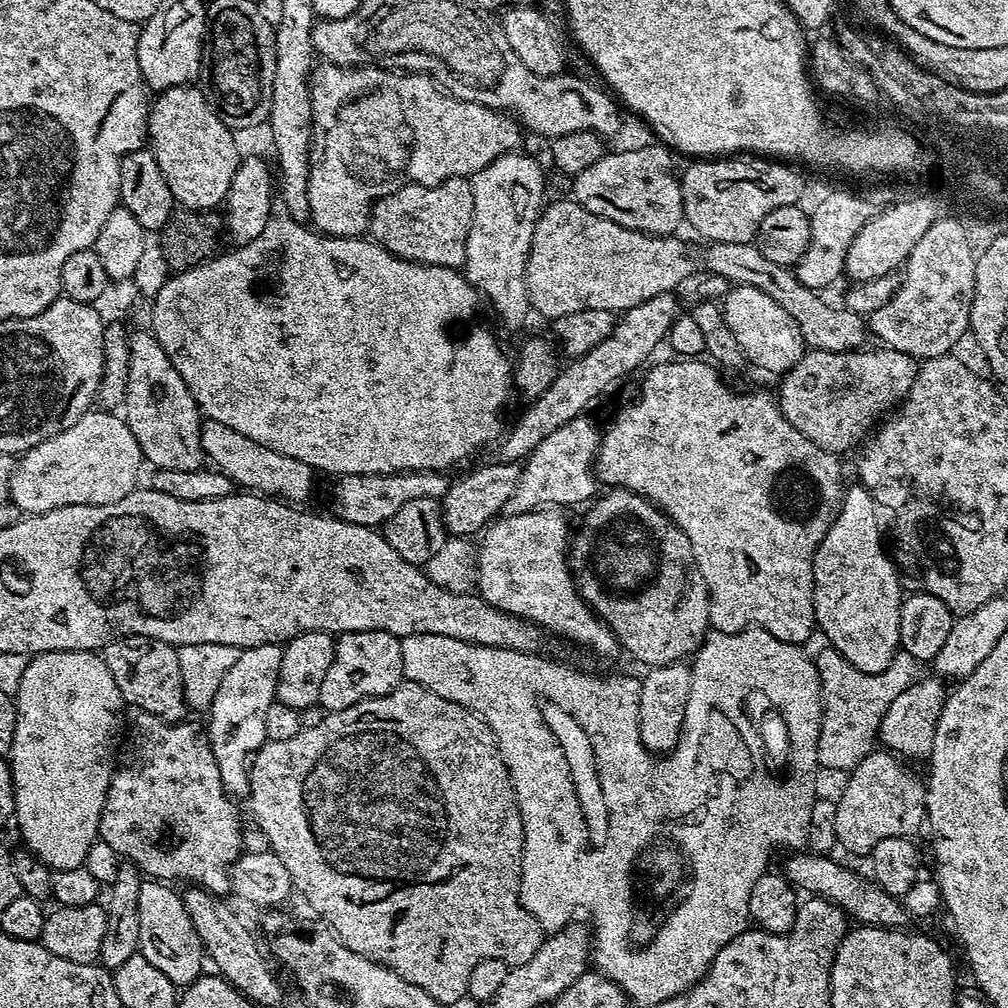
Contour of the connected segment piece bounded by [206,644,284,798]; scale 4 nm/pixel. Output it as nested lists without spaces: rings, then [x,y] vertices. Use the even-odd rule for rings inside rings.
[[[278,644],[241,650],[238,662],[234,662],[226,678],[222,678],[222,686],[218,686],[212,707],[207,709],[208,741],[218,762],[218,772],[222,774],[222,786],[233,798],[247,797],[250,791],[252,757],[268,740],[266,714],[270,706],[277,703],[276,687],[283,653],[283,647]]]

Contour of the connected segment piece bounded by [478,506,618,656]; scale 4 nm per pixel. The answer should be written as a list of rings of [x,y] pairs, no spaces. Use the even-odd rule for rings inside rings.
[[[556,506],[535,508],[533,512],[513,511],[484,529],[484,541],[478,544],[478,595],[506,614],[540,625],[545,633],[557,632],[568,640],[588,644],[589,650],[600,656],[612,656],[618,652],[616,635],[580,597],[572,579],[568,567],[570,528],[568,532],[568,520],[560,512]]]

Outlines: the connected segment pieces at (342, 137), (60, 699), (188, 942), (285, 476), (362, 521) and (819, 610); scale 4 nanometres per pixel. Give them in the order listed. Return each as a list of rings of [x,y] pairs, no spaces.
[[[321,63],[312,73],[312,153],[308,156],[308,197],[310,198],[310,220],[321,233],[330,236],[363,237],[369,231],[372,206],[386,194],[394,194],[407,184],[440,184],[455,176],[471,178],[478,170],[490,166],[494,158],[515,152],[521,147],[522,125],[515,116],[482,106],[478,102],[466,102],[443,91],[439,84],[427,74],[389,70],[384,66],[357,66],[343,68],[340,64]]]
[[[40,652],[31,657],[26,666],[26,674],[22,674],[22,686],[16,691],[14,699],[16,702],[16,725],[14,726],[14,742],[10,753],[10,763],[14,774],[15,827],[20,827],[20,836],[24,839],[23,847],[32,855],[38,856],[47,868],[70,870],[71,868],[81,867],[90,846],[100,835],[102,806],[106,802],[106,794],[112,781],[114,765],[118,760],[118,749],[122,744],[122,729],[126,724],[126,716],[124,720],[124,711],[126,711],[124,699],[118,690],[118,686],[114,686],[114,674],[110,674],[110,670],[106,670],[103,655],[96,652]]]
[[[144,878],[139,891],[139,955],[151,962],[177,989],[183,990],[205,971],[206,953],[204,943],[198,938],[198,930],[194,930],[194,922],[190,922],[190,914],[184,905],[184,897],[175,892],[171,883],[163,880]]]
[[[205,419],[200,428],[202,448],[211,467],[224,472],[232,479],[233,485],[269,498],[279,498],[285,502],[304,502],[312,496],[316,488],[317,473],[306,462],[298,462],[298,458],[286,458],[286,454],[278,454],[266,446],[258,446],[246,434],[238,434],[238,430],[230,430],[230,426],[222,426],[222,422]]]
[[[387,472],[342,476],[335,481],[331,511],[346,522],[379,529],[387,520],[394,518],[394,514],[398,514],[398,509],[406,506],[406,502],[414,502],[414,498],[443,501],[450,483],[449,477],[446,477],[444,472]]]
[[[856,482],[845,491],[840,501],[840,509],[822,542],[816,555],[812,558],[814,574],[814,610],[816,611],[816,627],[829,645],[836,649],[850,666],[862,670],[866,674],[878,674],[890,666],[894,654],[900,647],[900,576],[892,565],[890,557],[884,553],[884,544],[880,541],[880,520],[876,517],[878,505],[864,485]]]

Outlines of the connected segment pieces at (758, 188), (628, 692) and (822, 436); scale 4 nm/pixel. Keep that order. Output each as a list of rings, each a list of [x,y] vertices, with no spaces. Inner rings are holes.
[[[700,158],[695,162],[689,163],[685,172],[680,176],[680,189],[682,190],[682,206],[684,207],[684,218],[687,227],[692,227],[700,236],[705,236],[705,241],[717,244],[718,242],[742,242],[743,244],[751,244],[755,241],[758,226],[762,226],[762,218],[766,218],[766,214],[770,214],[774,210],[778,210],[778,206],[790,206],[791,204],[800,204],[803,198],[803,192],[806,187],[806,180],[803,180],[798,173],[792,168],[787,168],[787,163],[773,162],[768,158]]]
[[[405,636],[401,639],[400,645],[402,646],[402,670],[404,671],[404,680],[417,684],[418,686],[426,686],[430,690],[434,690],[434,694],[442,694],[442,698],[450,698],[450,702],[458,702],[458,706],[466,706],[474,714],[478,714],[486,722],[486,726],[490,726],[490,730],[494,730],[494,738],[498,742],[498,750],[502,754],[502,758],[506,762],[508,767],[508,773],[512,779],[512,788],[516,791],[516,801],[518,802],[518,810],[520,811],[520,817],[522,818],[522,826],[524,827],[524,849],[522,850],[522,874],[520,875],[520,905],[523,906],[527,912],[530,913],[533,918],[544,927],[545,933],[551,934],[553,932],[558,932],[560,929],[565,928],[566,925],[573,923],[574,917],[572,916],[575,912],[589,912],[592,915],[592,920],[590,919],[590,935],[594,941],[592,945],[592,950],[590,953],[590,960],[593,965],[602,973],[606,978],[610,978],[612,981],[624,991],[625,996],[628,997],[629,1001],[633,1005],[635,1004],[648,1004],[648,1006],[654,1006],[658,1002],[662,1002],[666,998],[674,998],[678,994],[687,992],[689,988],[692,988],[697,982],[708,973],[708,967],[712,965],[712,957],[720,949],[722,944],[730,942],[734,938],[738,938],[738,934],[749,931],[750,928],[750,913],[752,911],[752,887],[754,882],[758,878],[762,878],[765,872],[769,871],[770,864],[768,864],[768,859],[772,856],[772,851],[775,848],[792,848],[788,850],[800,850],[805,847],[807,842],[807,830],[809,829],[810,823],[810,812],[814,807],[816,799],[818,797],[818,791],[814,785],[812,785],[812,771],[817,771],[818,768],[818,738],[820,737],[820,723],[822,722],[822,702],[820,701],[820,679],[818,678],[818,670],[814,663],[813,657],[811,655],[807,656],[804,653],[805,649],[798,644],[787,644],[781,640],[777,640],[772,646],[772,654],[774,657],[774,662],[772,662],[772,676],[771,678],[765,678],[764,684],[768,684],[768,692],[773,694],[778,694],[784,701],[786,706],[786,715],[788,719],[788,725],[790,726],[790,743],[792,758],[790,761],[790,771],[785,780],[772,780],[773,778],[765,779],[763,782],[753,783],[753,788],[743,788],[742,785],[736,784],[736,780],[732,777],[732,772],[739,773],[740,763],[742,762],[742,754],[738,753],[736,750],[736,740],[734,738],[728,738],[727,732],[723,729],[723,724],[721,720],[712,720],[708,725],[710,726],[710,734],[704,734],[704,728],[707,723],[699,715],[695,717],[694,722],[689,723],[685,727],[684,731],[680,734],[680,741],[676,743],[676,747],[672,749],[671,752],[667,753],[663,758],[659,755],[647,752],[644,748],[643,742],[640,740],[640,723],[638,722],[638,706],[640,705],[640,680],[637,677],[632,676],[579,676],[572,668],[567,668],[564,664],[559,664],[556,660],[547,660],[544,654],[533,654],[531,652],[515,652],[514,650],[506,650],[505,648],[487,648],[481,644],[467,644],[461,640],[455,640],[454,638],[446,638],[445,636]],[[552,704],[556,706],[562,706],[564,710],[570,710],[572,712],[572,816],[570,816],[570,800],[566,800],[566,770],[560,770],[560,766],[552,766],[552,742],[550,740],[542,740],[544,734],[546,734],[546,726],[544,722],[540,720],[540,712],[548,706],[548,712],[552,710]],[[652,832],[668,832],[668,835],[676,836],[676,840],[680,840],[680,843],[684,844],[685,852],[688,852],[689,856],[692,857],[693,868],[696,872],[696,884],[692,884],[692,889],[690,895],[688,895],[688,904],[684,904],[684,908],[680,908],[680,912],[676,912],[676,916],[672,916],[672,920],[668,920],[668,928],[664,928],[664,936],[660,936],[660,940],[656,940],[656,944],[652,944],[652,948],[643,947],[644,952],[635,952],[632,949],[632,940],[630,939],[630,929],[632,928],[632,912],[628,909],[628,864],[632,864],[632,856],[636,856],[636,848],[640,848],[640,844],[644,844],[644,840],[648,840],[648,836],[652,836]]]
[[[876,346],[873,352],[864,351],[808,350],[789,372],[783,373],[781,380],[784,381],[780,384],[780,392],[778,391],[782,414],[788,419],[790,426],[794,426],[794,430],[802,430],[802,434],[806,434],[806,438],[810,438],[814,446],[822,446],[822,450],[845,454],[856,443],[859,445],[877,427],[881,417],[891,413],[907,398],[909,390],[914,386],[914,378],[920,369],[915,356],[883,346]]]

